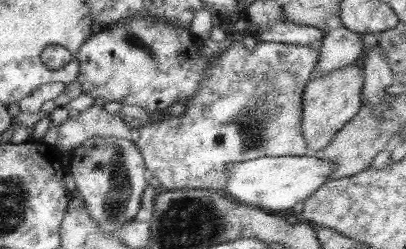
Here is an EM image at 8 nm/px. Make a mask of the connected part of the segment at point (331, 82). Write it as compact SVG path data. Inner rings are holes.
M359 61L350 63L345 67L340 67L331 73L325 75L312 74L312 77L305 84L301 94L301 115L300 115L300 130L302 138L306 145L306 156L313 156L316 151L322 150L333 136L345 125L362 107L361 97L359 97L362 86L362 73L360 70Z

